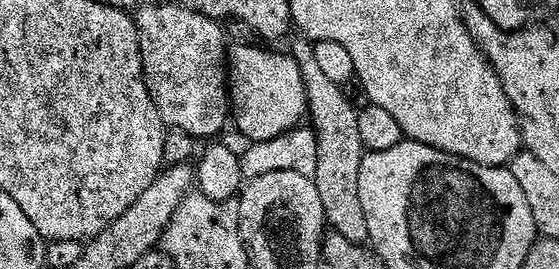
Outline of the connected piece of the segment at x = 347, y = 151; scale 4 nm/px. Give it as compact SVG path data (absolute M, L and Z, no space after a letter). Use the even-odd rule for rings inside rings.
M299 39L290 56L301 67L307 92L307 112L310 128L315 131L317 139L317 171L313 178L317 195L321 195L321 207L325 207L328 226L334 232L345 235L350 241L366 242L369 238L369 223L365 211L361 208L359 194L359 176L365 150L361 143L361 131L357 128L359 109L347 98L348 90L342 85L332 83L325 76L323 68L317 64L313 55L314 44L307 39Z

